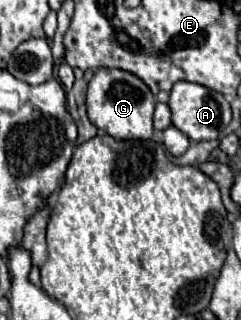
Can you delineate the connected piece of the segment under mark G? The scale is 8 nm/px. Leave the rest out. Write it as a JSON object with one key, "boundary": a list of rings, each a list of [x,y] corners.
{"boundary":[[[101,68],[95,72],[87,90],[87,114],[89,120],[117,140],[149,140],[153,138],[153,110],[155,96],[149,86],[135,74],[117,68]]]}

